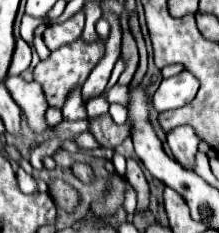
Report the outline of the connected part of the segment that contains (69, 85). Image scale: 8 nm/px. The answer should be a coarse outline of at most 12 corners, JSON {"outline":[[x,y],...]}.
{"outline":[[105,41],[69,43],[35,67],[51,107],[83,85]]}

